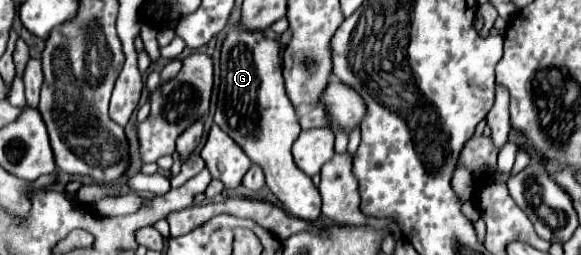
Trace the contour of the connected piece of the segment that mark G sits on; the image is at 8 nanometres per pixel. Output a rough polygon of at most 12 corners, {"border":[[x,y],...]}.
{"border":[[226,33],[214,123],[264,169],[294,217],[318,187],[290,153],[302,129],[280,43]]}

